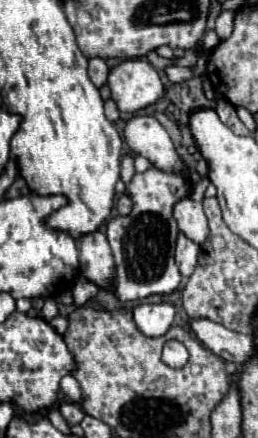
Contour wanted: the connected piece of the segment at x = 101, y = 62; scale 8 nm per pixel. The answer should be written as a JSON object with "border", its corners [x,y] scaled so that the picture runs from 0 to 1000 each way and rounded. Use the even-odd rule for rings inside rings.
{"border":[[[391,130],[345,135],[345,176],[376,199],[391,199],[415,185],[415,171],[422,171],[422,153],[415,153],[407,135],[391,135]]]}

